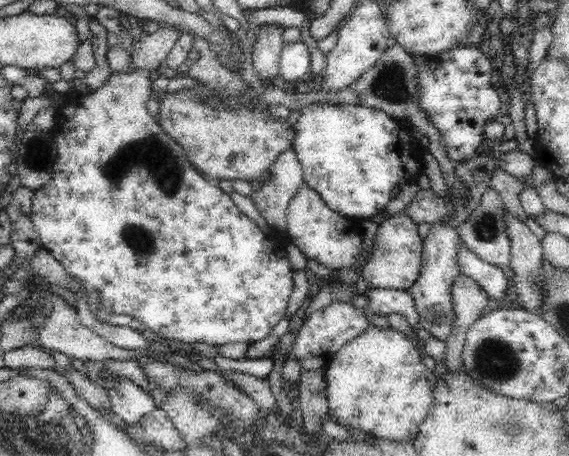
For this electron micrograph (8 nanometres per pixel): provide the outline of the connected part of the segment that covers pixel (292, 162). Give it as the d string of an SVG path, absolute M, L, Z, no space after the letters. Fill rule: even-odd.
M292 148L274 160L267 176L270 181L266 179L261 190L254 191L250 199L269 226L284 231L288 207L305 183L302 167Z

